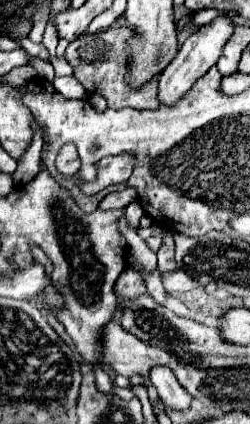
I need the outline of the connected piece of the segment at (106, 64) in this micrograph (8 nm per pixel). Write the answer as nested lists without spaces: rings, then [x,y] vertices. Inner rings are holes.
[[[113,26],[95,34],[85,34],[81,38],[77,38],[75,42],[69,44],[65,58],[67,62],[73,66],[75,70],[75,78],[83,84],[83,88],[91,94],[103,94],[107,98],[109,108],[113,110],[121,110],[121,108],[139,108],[139,110],[155,110],[161,106],[159,94],[157,94],[157,82],[159,82],[159,74],[155,74],[147,84],[143,84],[141,88],[133,88],[129,82],[125,82],[127,76],[127,44],[133,36],[133,30],[125,28],[125,26]]]

